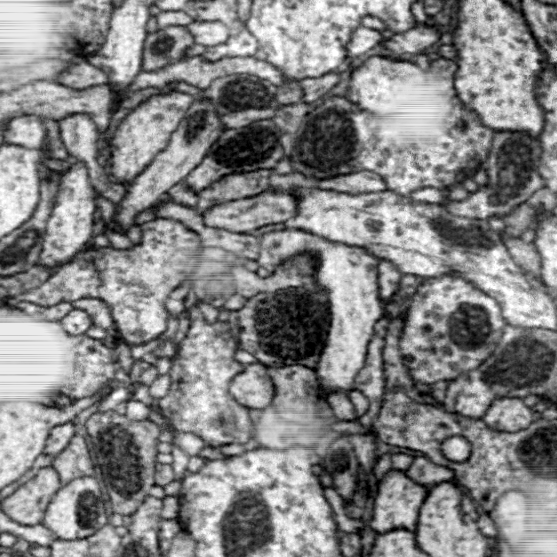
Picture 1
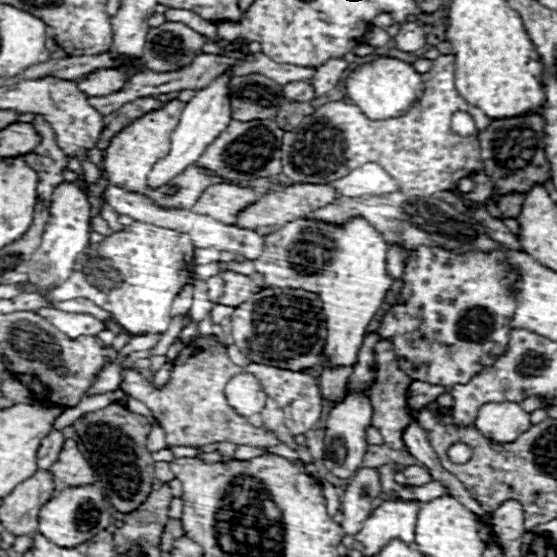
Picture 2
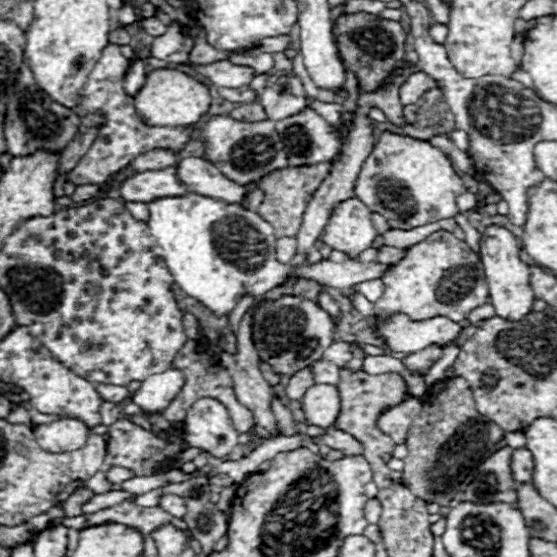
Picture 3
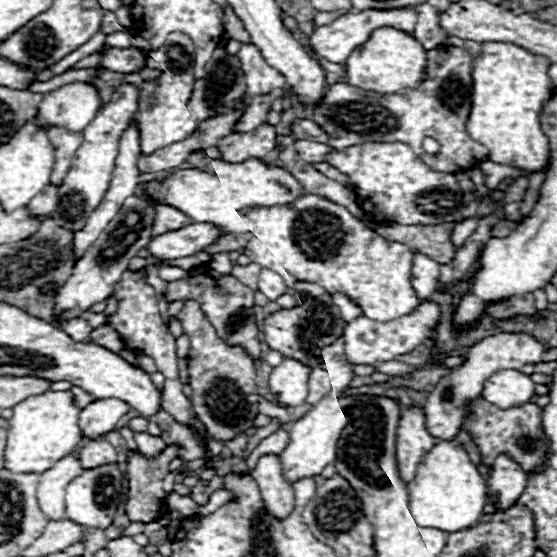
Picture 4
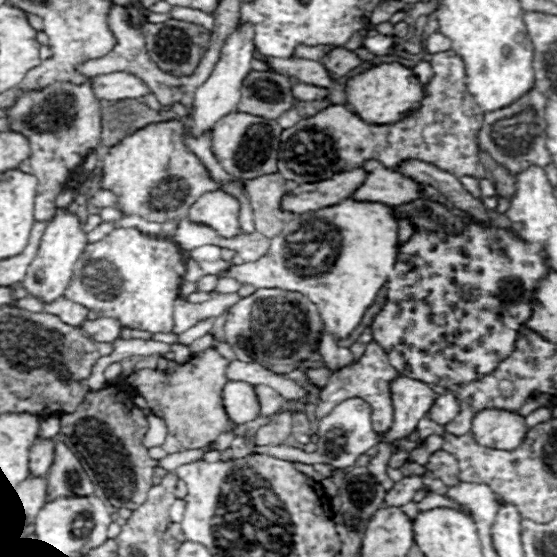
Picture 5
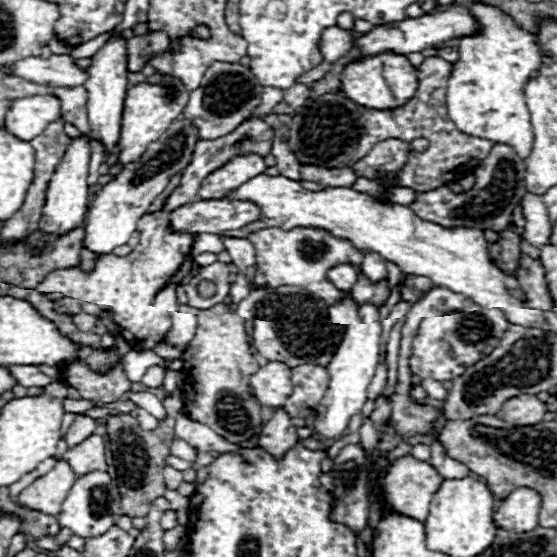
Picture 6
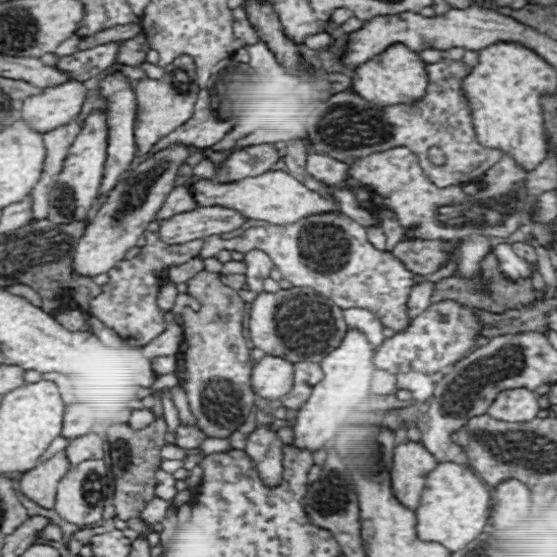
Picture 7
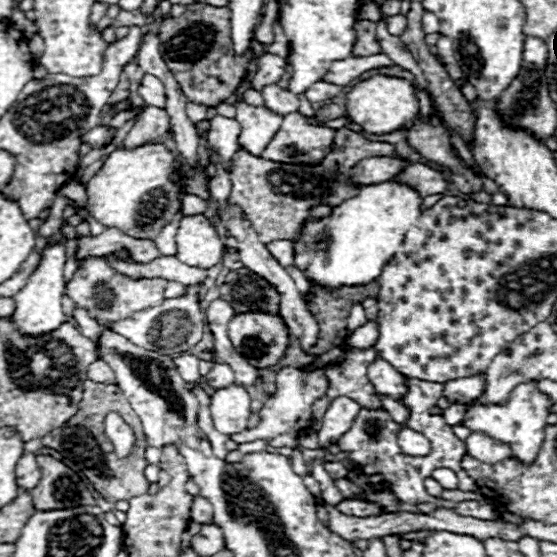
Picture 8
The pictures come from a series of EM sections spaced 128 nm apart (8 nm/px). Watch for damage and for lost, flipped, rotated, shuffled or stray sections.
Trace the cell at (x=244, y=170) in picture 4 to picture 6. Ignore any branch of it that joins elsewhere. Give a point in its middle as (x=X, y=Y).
(x=458, y=259)

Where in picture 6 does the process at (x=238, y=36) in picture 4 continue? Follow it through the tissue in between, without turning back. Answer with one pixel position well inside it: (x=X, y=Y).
(x=234, y=3)

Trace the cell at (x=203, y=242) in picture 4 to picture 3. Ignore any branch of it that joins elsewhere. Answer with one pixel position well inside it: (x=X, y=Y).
(x=199, y=176)

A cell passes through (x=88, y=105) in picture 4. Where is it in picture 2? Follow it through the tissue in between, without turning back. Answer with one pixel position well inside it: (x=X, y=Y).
(x=19, y=140)

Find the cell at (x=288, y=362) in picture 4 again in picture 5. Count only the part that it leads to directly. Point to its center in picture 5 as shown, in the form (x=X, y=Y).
(x=241, y=403)

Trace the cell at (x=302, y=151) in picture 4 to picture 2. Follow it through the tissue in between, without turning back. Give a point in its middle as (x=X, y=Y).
(x=372, y=180)

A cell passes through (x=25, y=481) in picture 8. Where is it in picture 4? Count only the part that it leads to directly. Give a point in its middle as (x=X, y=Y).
(x=99, y=418)

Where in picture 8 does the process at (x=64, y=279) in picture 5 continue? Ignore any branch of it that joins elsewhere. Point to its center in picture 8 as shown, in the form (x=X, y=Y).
(x=38, y=308)

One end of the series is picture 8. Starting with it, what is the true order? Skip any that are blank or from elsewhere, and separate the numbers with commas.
8, 3, 5, 2, 1, 6, 7, 4

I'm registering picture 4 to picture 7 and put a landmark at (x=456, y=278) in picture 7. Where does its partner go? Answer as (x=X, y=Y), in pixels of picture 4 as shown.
(x=450, y=266)

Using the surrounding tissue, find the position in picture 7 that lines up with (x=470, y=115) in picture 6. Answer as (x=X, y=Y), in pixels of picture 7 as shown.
(x=479, y=116)

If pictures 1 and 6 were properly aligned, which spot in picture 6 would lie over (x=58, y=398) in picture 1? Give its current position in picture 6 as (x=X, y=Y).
(x=67, y=399)

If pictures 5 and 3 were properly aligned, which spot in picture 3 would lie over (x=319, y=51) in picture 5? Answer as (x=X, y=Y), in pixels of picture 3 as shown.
(x=237, y=51)

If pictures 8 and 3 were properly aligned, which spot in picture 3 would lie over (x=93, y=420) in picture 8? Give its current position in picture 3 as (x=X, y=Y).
(x=463, y=420)

